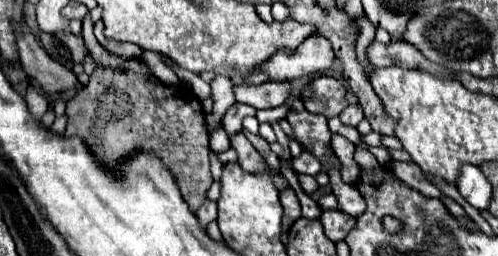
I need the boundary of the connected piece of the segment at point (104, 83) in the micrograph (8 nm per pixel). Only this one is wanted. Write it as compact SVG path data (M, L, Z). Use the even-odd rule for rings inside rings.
M89 16L83 20L83 40L93 60L109 68L95 70L89 84L67 102L65 114L69 124L65 134L81 136L93 148L97 158L107 164L119 164L121 158L137 150L153 150L173 172L189 208L197 212L207 196L209 186L213 184L209 170L209 132L205 128L201 100L183 84L165 86L149 82L147 76L151 72L137 58L127 60L107 54L93 34L93 22Z

